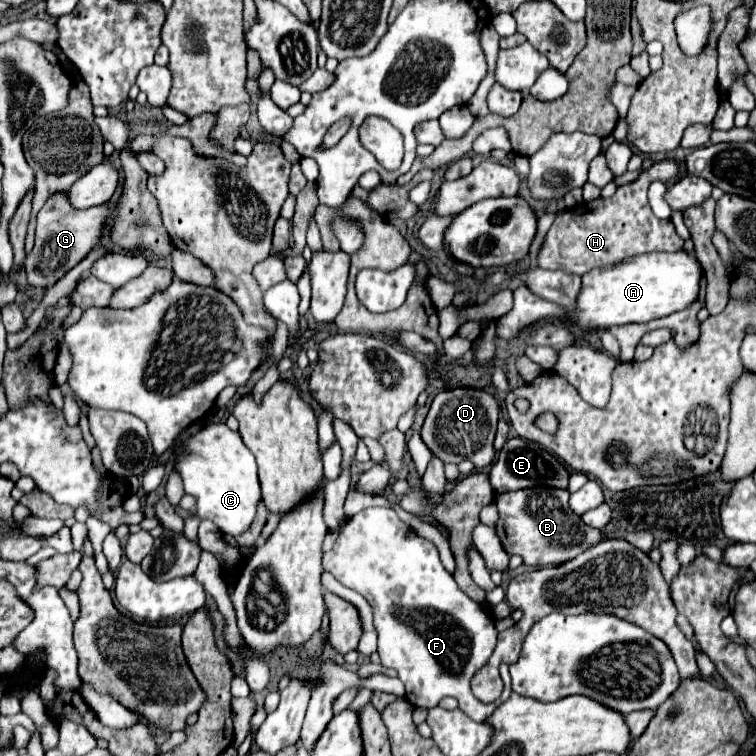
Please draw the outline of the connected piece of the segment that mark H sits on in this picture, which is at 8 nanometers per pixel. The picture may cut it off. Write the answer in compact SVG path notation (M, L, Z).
M664 158L654 162L648 170L632 182L618 186L612 198L596 198L592 202L582 202L580 206L560 212L548 230L544 246L538 254L538 266L544 270L564 270L570 274L586 274L594 268L608 264L618 264L624 258L638 256L644 252L664 250L676 252L684 246L684 240L676 234L672 220L660 220L652 214L646 192L656 180L670 184L678 180L680 162L676 158Z

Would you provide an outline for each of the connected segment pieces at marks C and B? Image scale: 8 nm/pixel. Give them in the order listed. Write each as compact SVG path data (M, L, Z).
M208 424L204 430L182 442L176 470L184 480L186 494L196 496L200 518L212 520L224 536L238 538L248 532L262 492L254 454L242 442L240 432L230 430L226 424Z
M524 488L516 492L504 492L496 496L498 506L498 524L496 534L508 554L518 554L524 558L526 566L544 568L560 566L588 548L604 540L604 532L588 528L578 514L574 514L566 500L568 490L562 488Z

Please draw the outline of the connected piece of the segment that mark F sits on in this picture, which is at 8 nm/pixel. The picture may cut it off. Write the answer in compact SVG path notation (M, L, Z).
M366 508L354 514L334 548L324 554L324 570L362 594L372 606L380 660L398 672L406 686L406 700L414 700L414 706L434 708L444 696L452 696L472 720L486 722L508 700L512 694L508 664L500 664L504 692L498 700L484 704L470 692L470 678L488 662L496 646L494 616L486 604L472 600L456 586L452 574L442 566L436 546L414 534L394 510Z

